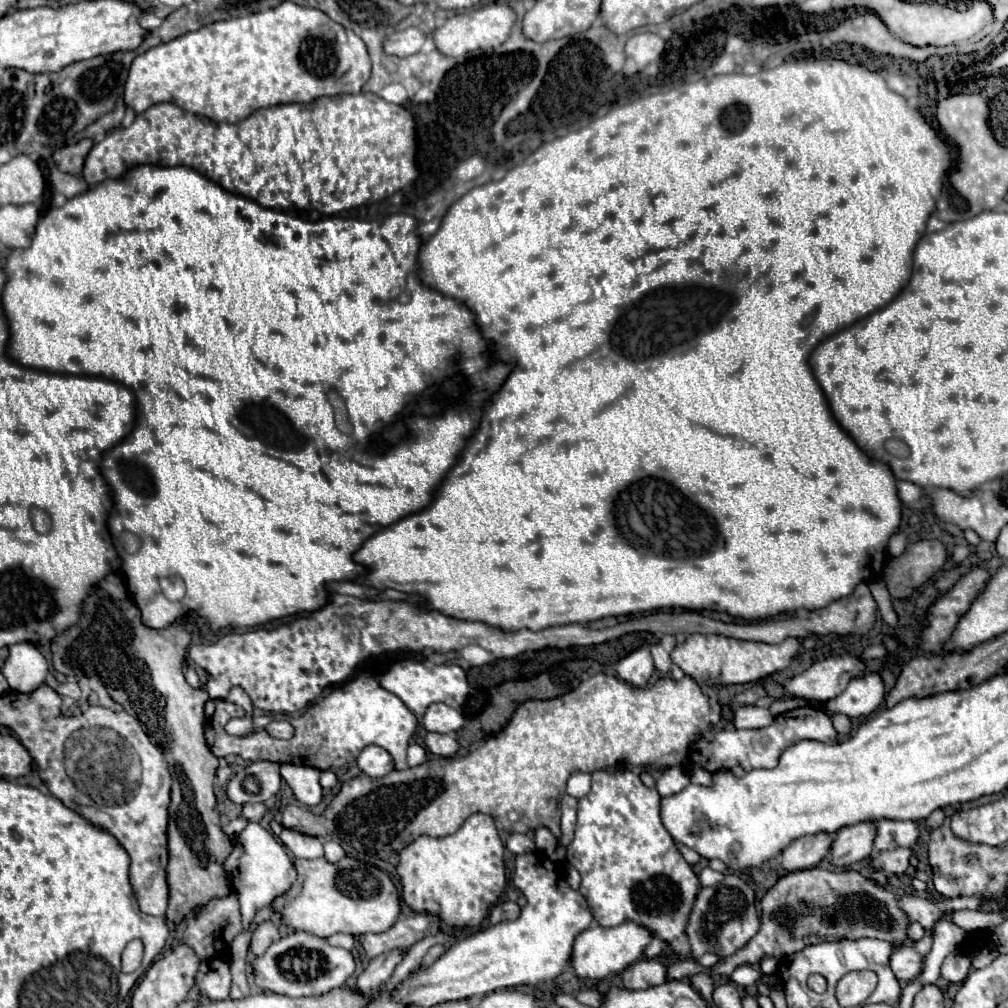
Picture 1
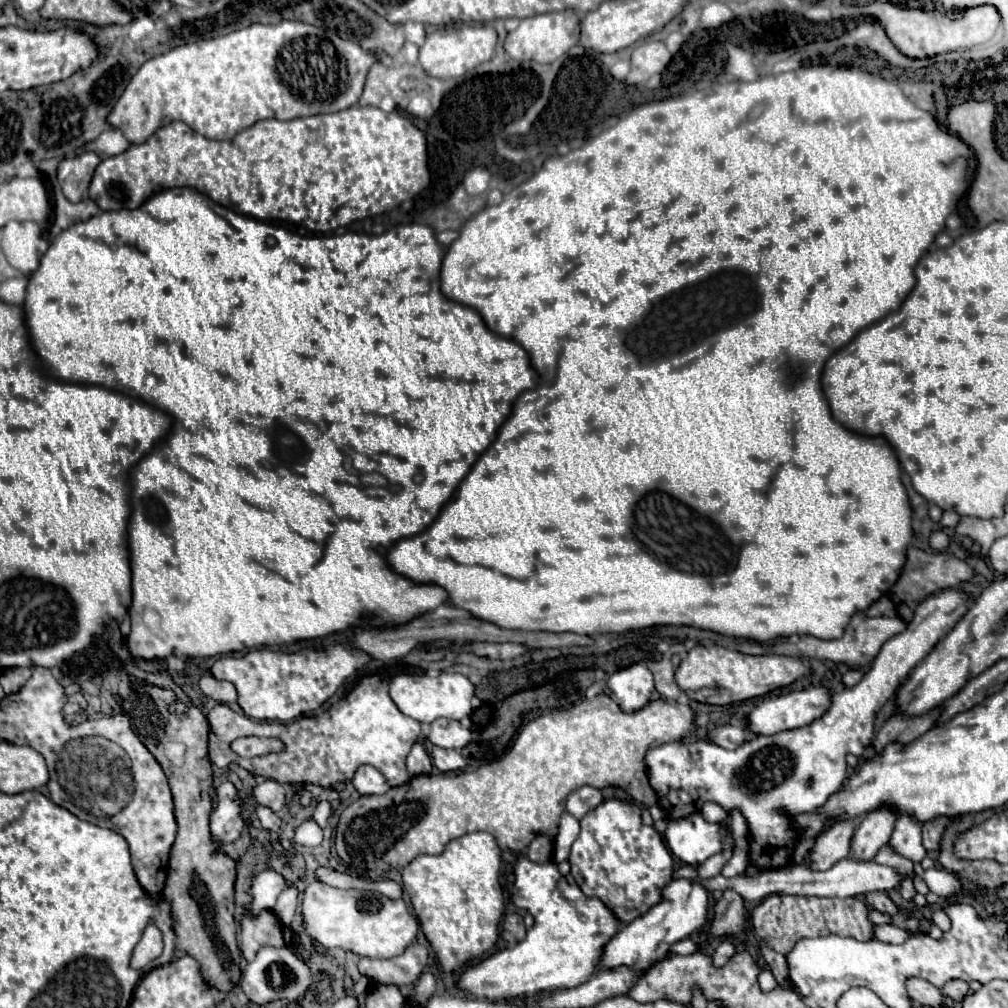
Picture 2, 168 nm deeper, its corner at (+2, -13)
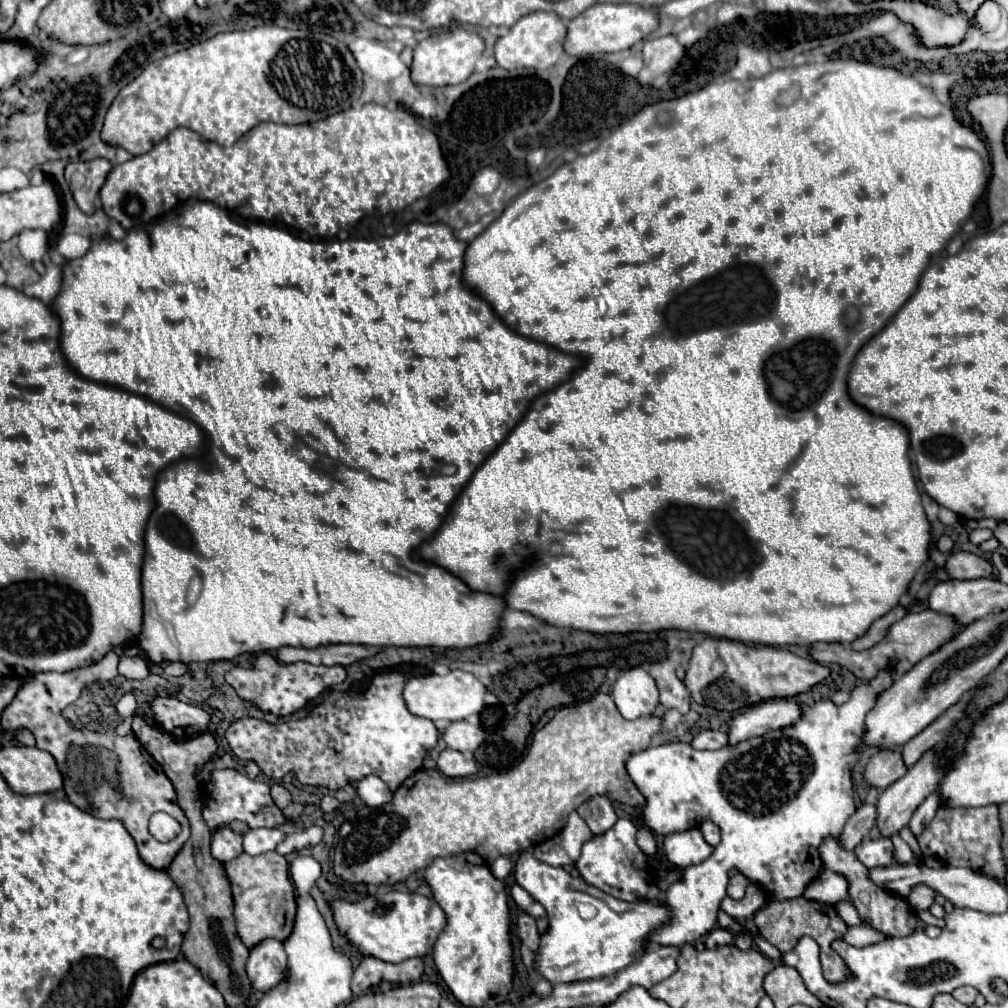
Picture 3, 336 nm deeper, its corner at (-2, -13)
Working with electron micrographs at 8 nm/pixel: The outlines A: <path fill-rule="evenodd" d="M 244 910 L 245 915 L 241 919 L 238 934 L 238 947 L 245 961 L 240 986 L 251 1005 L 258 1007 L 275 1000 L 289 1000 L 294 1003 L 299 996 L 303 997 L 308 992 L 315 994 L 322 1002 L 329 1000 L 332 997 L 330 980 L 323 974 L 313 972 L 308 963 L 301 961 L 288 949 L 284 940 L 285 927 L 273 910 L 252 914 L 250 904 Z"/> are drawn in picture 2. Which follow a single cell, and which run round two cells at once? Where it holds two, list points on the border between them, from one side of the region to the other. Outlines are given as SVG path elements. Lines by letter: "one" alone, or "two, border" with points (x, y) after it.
A: two, border (286, 946), (265, 945), (251, 960), (245, 962)

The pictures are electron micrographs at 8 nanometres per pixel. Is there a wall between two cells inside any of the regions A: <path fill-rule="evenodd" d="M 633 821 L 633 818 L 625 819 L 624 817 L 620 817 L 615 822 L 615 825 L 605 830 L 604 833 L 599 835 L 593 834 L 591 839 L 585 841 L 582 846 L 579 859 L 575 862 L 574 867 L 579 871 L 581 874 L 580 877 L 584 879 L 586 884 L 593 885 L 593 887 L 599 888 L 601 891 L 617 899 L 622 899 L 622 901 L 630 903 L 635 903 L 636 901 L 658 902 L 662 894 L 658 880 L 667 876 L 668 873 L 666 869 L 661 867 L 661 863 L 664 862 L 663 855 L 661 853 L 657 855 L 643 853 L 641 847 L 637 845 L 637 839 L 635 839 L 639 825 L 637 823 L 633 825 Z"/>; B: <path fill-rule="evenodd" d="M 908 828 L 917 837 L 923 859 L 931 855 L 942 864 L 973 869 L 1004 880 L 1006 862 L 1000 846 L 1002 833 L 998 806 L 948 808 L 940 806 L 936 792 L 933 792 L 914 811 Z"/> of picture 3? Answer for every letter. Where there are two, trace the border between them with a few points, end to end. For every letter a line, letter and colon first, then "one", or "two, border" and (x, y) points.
A: one
B: two, border (939, 805), (934, 817), (918, 835), (918, 838)

